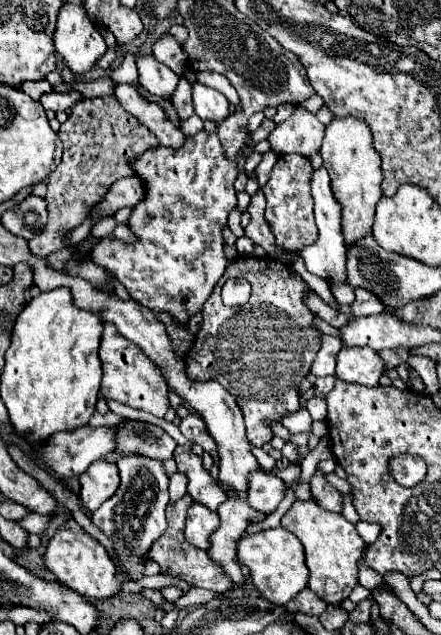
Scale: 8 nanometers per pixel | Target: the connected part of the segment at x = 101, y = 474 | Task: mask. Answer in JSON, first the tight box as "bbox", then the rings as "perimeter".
{"bbox":[81,460,119,512],"perimeter":[[[95,460],[81,476],[81,502],[91,512],[101,506],[107,498],[111,498],[119,486],[117,466],[113,462]]]}

